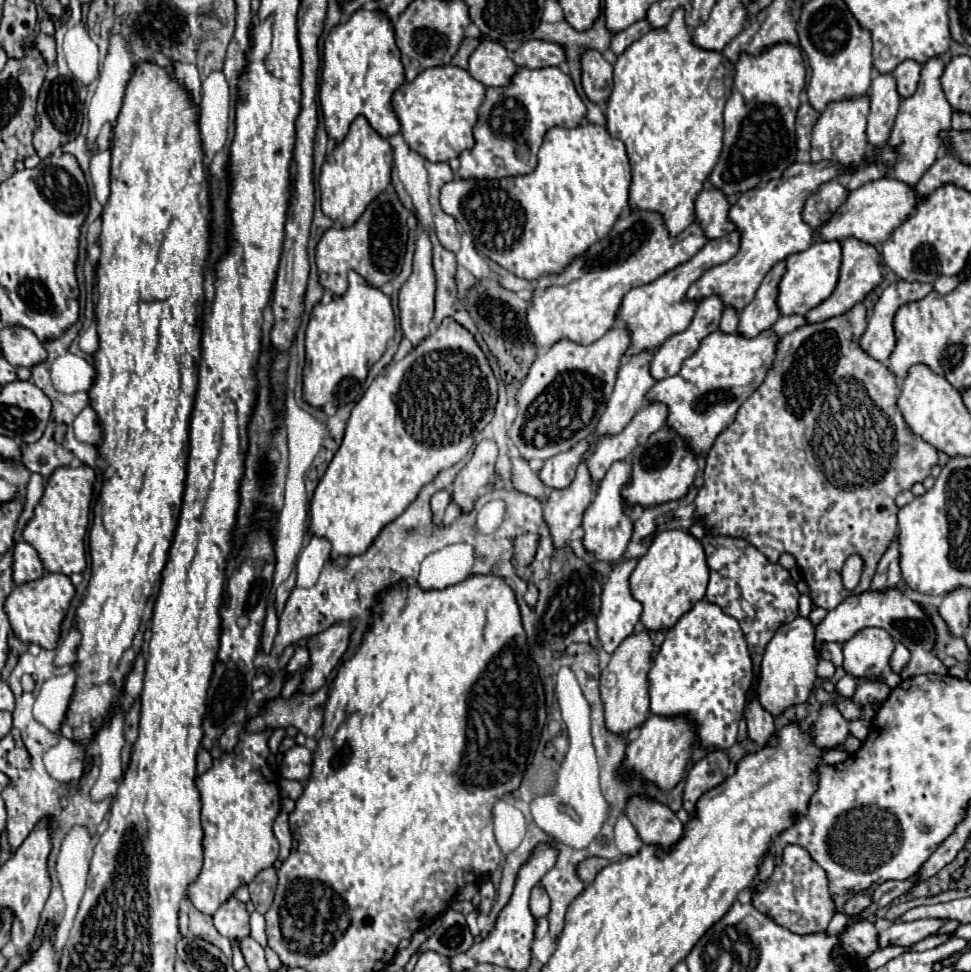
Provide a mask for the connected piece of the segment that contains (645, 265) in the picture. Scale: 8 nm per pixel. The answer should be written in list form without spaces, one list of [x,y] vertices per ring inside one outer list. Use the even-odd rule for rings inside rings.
[[[632,211],[620,217],[612,231],[596,241],[586,253],[578,255],[562,273],[552,273],[532,283],[532,299],[526,321],[540,349],[550,349],[562,339],[578,345],[598,341],[614,327],[614,313],[622,297],[634,289],[648,285],[672,271],[680,263],[690,261],[706,243],[698,223],[686,227],[680,235],[670,237],[662,225],[662,217],[646,211]]]

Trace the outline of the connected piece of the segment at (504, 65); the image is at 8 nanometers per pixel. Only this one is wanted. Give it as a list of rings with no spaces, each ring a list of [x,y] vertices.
[[[482,41],[470,55],[468,73],[486,87],[502,87],[510,83],[516,69],[518,67],[500,43]]]

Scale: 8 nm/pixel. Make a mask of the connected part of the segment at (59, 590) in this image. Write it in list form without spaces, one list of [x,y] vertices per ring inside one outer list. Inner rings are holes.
[[[44,573],[40,579],[16,585],[12,587],[10,595],[4,601],[4,611],[10,619],[14,635],[24,641],[24,643],[36,643],[42,649],[54,649],[58,635],[60,635],[60,625],[66,615],[66,609],[70,605],[70,599],[74,597],[74,585],[70,579],[62,573]]]

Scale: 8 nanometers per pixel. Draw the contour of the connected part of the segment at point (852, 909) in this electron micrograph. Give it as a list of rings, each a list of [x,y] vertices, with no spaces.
[[[858,893],[844,905],[844,909],[848,915],[860,915],[864,909],[870,907],[870,903],[872,903],[870,893]]]

